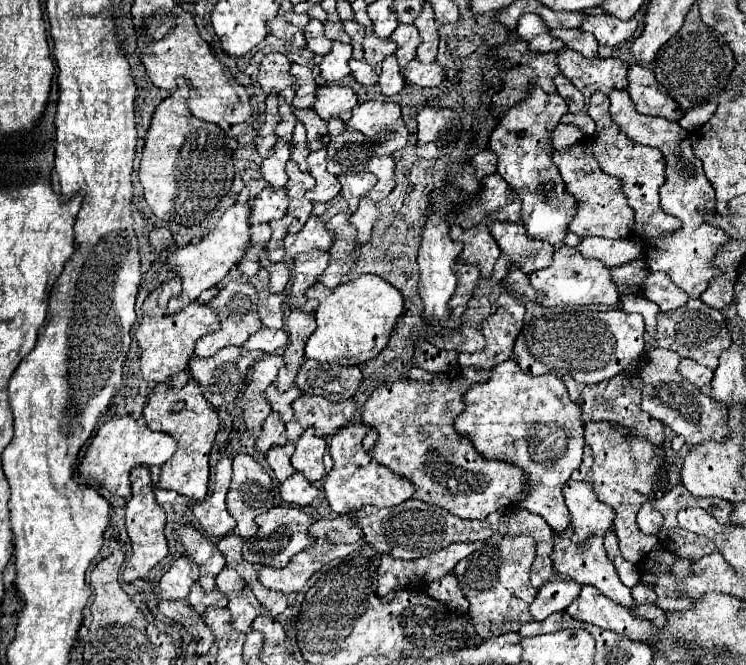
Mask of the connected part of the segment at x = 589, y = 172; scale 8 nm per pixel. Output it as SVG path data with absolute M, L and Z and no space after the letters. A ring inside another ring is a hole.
M577 142L567 150L553 152L553 164L559 168L565 190L577 200L577 214L569 224L569 230L577 236L601 236L601 238L629 238L633 234L633 208L627 204L621 190L621 180L603 174L597 166L587 142Z

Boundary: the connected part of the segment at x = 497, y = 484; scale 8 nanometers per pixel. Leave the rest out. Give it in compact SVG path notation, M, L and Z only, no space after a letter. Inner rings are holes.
M459 368L461 376L451 378L449 374L437 374L433 382L423 380L401 380L393 384L381 384L373 390L371 398L365 402L363 408L363 420L379 432L379 440L371 452L371 456L387 466L391 472L397 472L413 482L417 488L417 498L423 502L431 502L437 506L443 506L451 514L459 518L471 518L471 520L485 520L491 512L515 504L523 498L523 492L529 488L527 474L503 460L497 458L485 458L481 456L469 438L461 436L453 428L453 420L457 414L465 410L465 392L473 384L483 384L489 380L489 370L477 370L477 368Z

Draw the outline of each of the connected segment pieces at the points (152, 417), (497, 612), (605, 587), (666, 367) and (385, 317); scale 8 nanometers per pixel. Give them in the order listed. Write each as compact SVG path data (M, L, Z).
M191 378L181 390L175 390L169 384L157 384L147 398L143 418L147 428L165 432L177 440L177 452L161 466L159 482L155 488L175 490L181 496L203 500L209 482L209 450L219 430L219 418L215 408L205 400L199 382Z
M493 534L487 544L469 554L453 570L461 592L469 600L469 618L481 640L501 636L517 630L525 622L533 622L529 604L535 600L537 590L529 584L529 568L535 558L535 540L529 536L501 536Z
M569 480L563 488L565 504L571 514L571 524L565 532L553 534L553 566L555 572L565 574L579 584L589 584L601 590L607 598L615 600L621 606L633 606L631 590L619 580L617 570L613 562L607 558L607 550L603 544L603 538L609 530L613 530L613 508L607 504L601 504L593 492L593 486L589 482L575 482Z
M655 348L647 352L641 358L641 368L639 368L639 378L643 382L643 400L641 408L669 426L675 434L685 438L685 444L689 448L705 442L705 440L719 440L719 424L727 428L727 410L723 404L711 400L705 396L699 388L695 388L689 380L685 380L677 366L679 366L679 356L671 350Z
M363 274L355 280L339 284L333 290L317 282L305 296L319 302L315 312L317 330L307 340L305 358L341 366L355 366L375 358L387 346L393 326L403 312L401 292L375 274Z

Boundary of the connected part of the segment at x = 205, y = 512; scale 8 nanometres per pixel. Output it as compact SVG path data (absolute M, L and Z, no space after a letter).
M231 456L219 460L215 468L213 492L201 504L193 504L193 516L201 524L203 532L211 538L225 538L235 530L235 520L225 506L227 488L231 482L231 460Z

